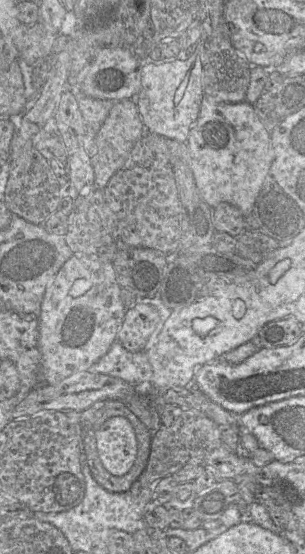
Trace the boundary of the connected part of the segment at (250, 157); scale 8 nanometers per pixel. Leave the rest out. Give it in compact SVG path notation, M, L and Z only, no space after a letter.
M204 96L186 145L189 149L192 174L202 199L211 207L220 202L228 202L236 206L244 216L250 215L270 166L270 132L262 125L253 104L245 100L239 103L216 102Z

